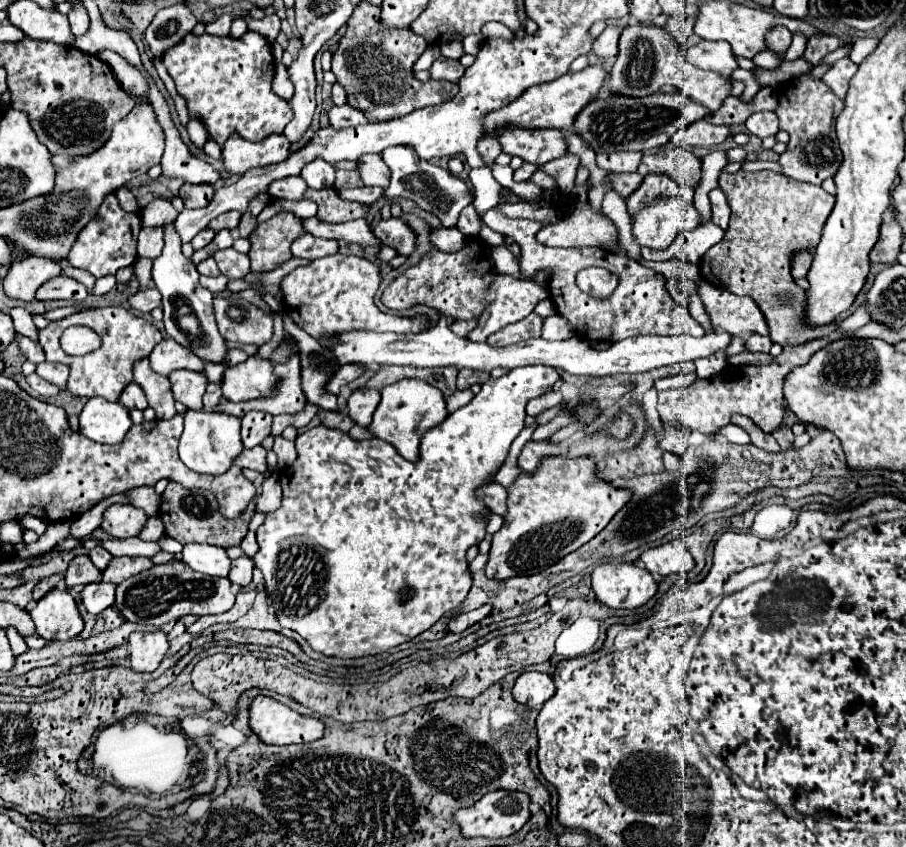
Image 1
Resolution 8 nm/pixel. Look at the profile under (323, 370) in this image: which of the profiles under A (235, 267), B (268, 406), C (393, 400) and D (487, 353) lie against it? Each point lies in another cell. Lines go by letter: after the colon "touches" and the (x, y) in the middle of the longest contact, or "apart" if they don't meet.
A: apart
B: touches (300, 376)
C: apart
D: touches (333, 353)

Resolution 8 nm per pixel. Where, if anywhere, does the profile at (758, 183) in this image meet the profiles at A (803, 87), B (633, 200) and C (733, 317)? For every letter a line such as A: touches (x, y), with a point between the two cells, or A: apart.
A: touches (799, 181)
B: apart
C: touches (741, 295)

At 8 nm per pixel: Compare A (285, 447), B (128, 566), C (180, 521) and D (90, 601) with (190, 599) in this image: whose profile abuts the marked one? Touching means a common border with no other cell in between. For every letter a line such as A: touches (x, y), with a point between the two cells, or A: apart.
A: apart
B: touches (135, 574)
C: apart
D: touches (114, 595)

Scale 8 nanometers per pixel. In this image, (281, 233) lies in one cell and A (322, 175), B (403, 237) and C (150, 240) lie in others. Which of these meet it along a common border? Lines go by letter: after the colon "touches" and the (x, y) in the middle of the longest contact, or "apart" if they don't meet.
A: apart
B: apart
C: apart

